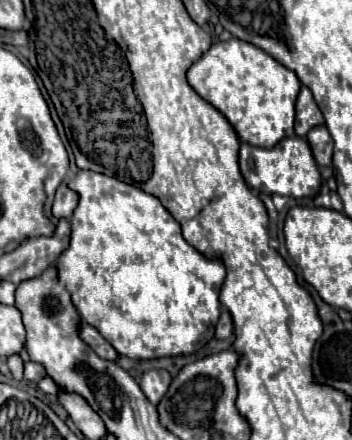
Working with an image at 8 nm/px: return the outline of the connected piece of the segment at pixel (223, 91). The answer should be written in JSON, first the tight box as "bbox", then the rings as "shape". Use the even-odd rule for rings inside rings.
{"bbox":[187,38,299,148],"shape":[[[231,38],[227,42],[215,42],[189,70],[187,70],[187,82],[189,86],[213,108],[217,108],[227,122],[233,126],[241,142],[247,142],[251,146],[263,146],[273,148],[279,140],[295,136],[293,122],[295,122],[295,100],[299,94],[299,78],[285,66],[281,66],[275,58],[265,54],[261,48],[243,42],[239,38]]]}

